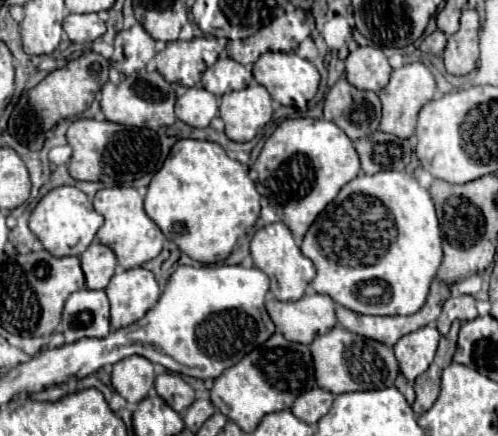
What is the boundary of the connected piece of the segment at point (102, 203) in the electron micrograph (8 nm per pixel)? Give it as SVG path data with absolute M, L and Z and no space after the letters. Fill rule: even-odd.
M145 173L143 177L135 179L131 185L124 185L124 187L115 185L101 189L101 191L97 191L97 195L93 199L97 213L101 213L105 217L103 227L97 231L97 239L115 251L117 261L121 263L123 269L139 267L145 261L157 257L163 247L163 241L165 241L165 235L147 217L144 209L144 198L152 176L153 173Z

